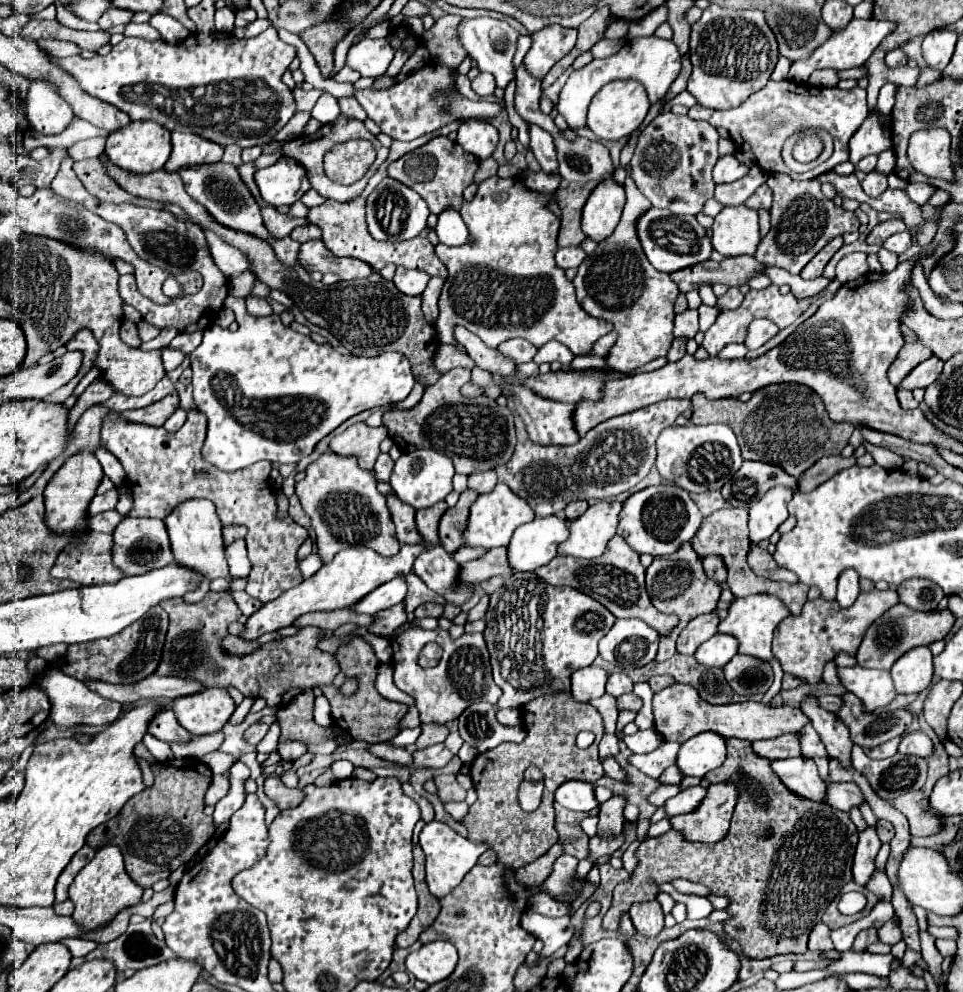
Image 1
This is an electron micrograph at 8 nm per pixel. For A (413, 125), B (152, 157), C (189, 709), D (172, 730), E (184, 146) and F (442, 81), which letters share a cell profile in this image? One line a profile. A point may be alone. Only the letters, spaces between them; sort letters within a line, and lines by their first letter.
A F
B
C
D
E

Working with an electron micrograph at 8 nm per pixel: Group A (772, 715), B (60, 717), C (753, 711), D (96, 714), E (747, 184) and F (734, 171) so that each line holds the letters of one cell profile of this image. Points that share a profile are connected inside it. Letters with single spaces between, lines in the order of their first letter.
A C
B D
E
F

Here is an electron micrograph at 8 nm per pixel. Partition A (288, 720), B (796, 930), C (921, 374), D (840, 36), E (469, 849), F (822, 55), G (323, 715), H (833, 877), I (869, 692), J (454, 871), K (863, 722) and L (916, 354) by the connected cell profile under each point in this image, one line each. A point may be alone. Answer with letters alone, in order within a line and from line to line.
A
B H
C
D F
E J
G
I
K
L

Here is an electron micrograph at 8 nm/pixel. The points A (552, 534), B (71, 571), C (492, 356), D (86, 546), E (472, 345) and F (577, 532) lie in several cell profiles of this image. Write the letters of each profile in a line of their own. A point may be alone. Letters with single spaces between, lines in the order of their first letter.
A
B D
C E
F

